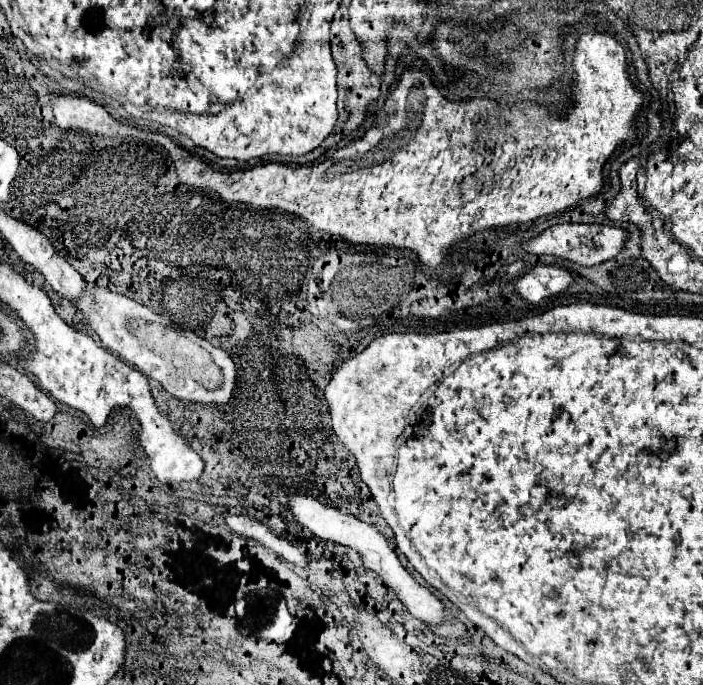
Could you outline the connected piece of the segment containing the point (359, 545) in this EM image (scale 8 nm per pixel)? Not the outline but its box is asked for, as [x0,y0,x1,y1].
[276,489,446,625]

